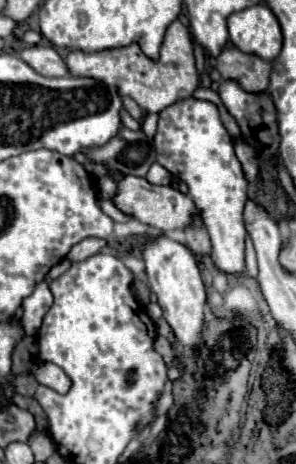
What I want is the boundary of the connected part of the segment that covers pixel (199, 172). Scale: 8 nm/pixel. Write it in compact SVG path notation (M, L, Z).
M184 98L168 106L158 114L158 130L154 134L154 150L156 160L172 174L178 176L188 186L188 194L194 200L194 204L200 210L200 216L208 228L210 240L212 240L212 260L222 272L242 272L244 270L244 236L246 228L242 222L242 206L246 204L246 178L242 172L242 166L234 154L232 140L222 126L218 106L206 100L198 98Z

